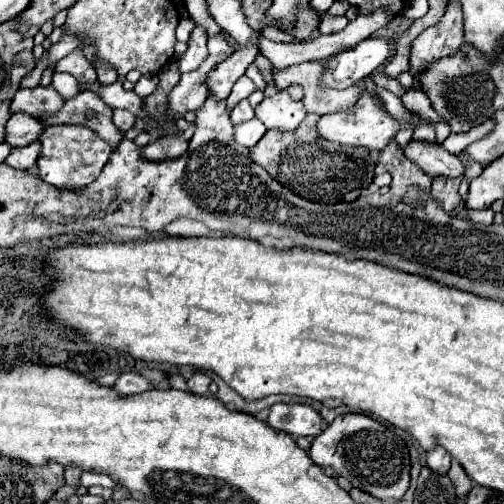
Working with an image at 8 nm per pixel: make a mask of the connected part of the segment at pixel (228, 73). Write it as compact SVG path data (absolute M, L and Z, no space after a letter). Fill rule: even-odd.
M250 42L242 50L236 50L224 62L216 64L210 70L210 74L208 74L206 82L204 82L208 86L208 90L210 90L210 98L216 98L216 102L226 100L230 90L232 90L232 86L234 86L234 82L240 76L244 76L246 68L254 62L256 54L258 54L258 48L256 48L254 42Z

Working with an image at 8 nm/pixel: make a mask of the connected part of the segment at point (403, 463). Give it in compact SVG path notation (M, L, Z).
M342 414L322 430L310 446L308 456L318 466L332 466L340 476L346 476L356 488L386 500L400 500L410 482L410 454L404 440L388 430L378 420L364 414Z

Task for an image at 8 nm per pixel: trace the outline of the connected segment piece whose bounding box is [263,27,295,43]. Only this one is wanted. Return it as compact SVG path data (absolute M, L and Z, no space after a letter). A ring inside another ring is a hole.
M266 27L265 31L263 32L263 35L269 39L269 40L275 40L277 42L286 42L286 43L290 43L295 41L294 38L292 38L292 36L290 36L289 34L286 34L285 32L276 29L275 27ZM268 29L269 29L269 34L268 35Z

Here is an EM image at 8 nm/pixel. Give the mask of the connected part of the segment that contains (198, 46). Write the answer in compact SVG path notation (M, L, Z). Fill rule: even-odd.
M196 26L190 34L188 40L188 50L186 54L178 60L180 62L180 72L192 72L196 70L196 66L200 66L200 62L204 62L204 58L208 56L208 48L206 48L206 28L204 26Z

